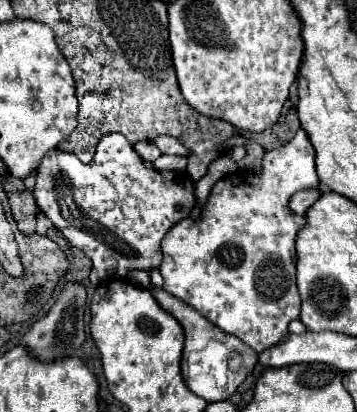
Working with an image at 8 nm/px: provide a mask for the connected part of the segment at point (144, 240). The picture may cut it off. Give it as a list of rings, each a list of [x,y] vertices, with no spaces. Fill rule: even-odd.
[[[120,133],[104,135],[88,165],[72,153],[52,149],[36,169],[34,199],[72,247],[92,259],[92,285],[126,277],[130,269],[150,271],[158,267],[162,237],[172,225],[186,219],[196,203],[194,181],[188,173],[148,169]],[[118,169],[124,169],[124,175]]]

